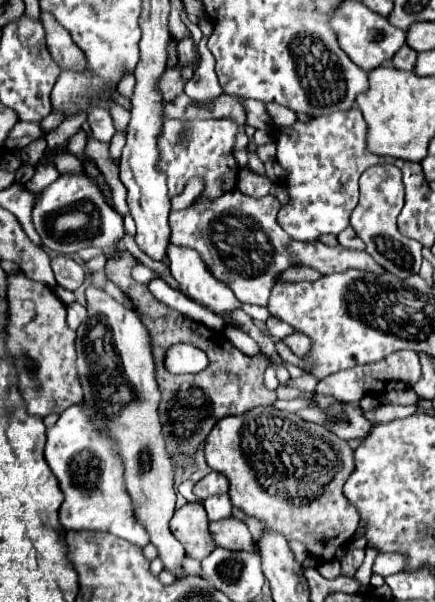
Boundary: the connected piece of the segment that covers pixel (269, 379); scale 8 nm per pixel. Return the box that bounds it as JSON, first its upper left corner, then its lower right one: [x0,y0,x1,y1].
[264,356,279,390]

